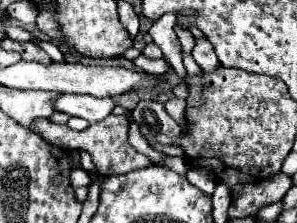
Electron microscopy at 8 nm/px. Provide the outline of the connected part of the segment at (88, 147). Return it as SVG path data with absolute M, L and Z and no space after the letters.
M107 116L105 120L97 122L97 124L91 124L87 130L83 132L75 132L67 126L61 126L61 124L53 124L49 120L39 120L39 124L35 124L35 130L39 132L41 138L45 138L49 144L55 144L67 152L73 152L73 150L85 150L91 154L93 158L93 164L97 166L99 174L101 176L113 176L113 174L127 174L131 170L139 170L139 168L145 168L149 166L149 158L139 154L129 142L127 142L127 130L129 130L129 120L127 116Z

